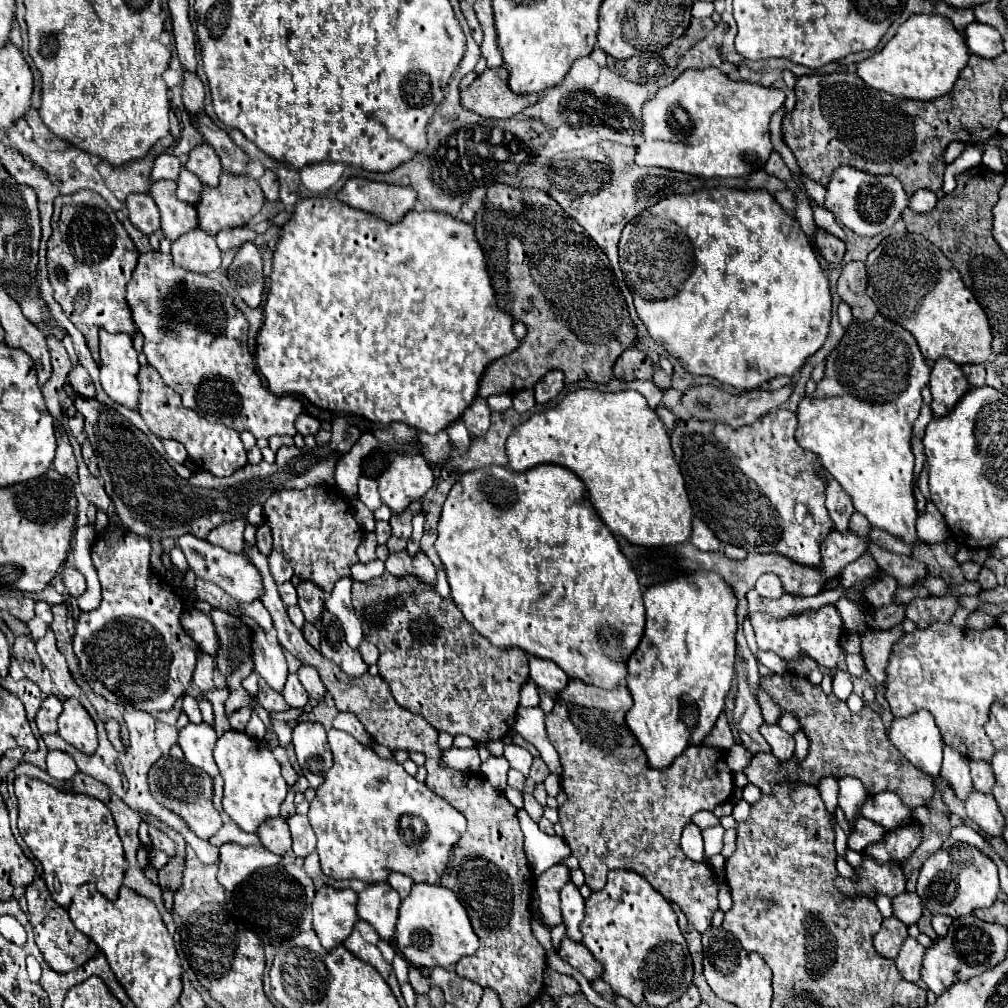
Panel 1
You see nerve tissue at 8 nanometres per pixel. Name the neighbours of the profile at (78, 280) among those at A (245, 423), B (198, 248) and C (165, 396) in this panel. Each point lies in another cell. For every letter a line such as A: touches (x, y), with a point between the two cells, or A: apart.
A: touches (125, 293)
B: apart
C: apart

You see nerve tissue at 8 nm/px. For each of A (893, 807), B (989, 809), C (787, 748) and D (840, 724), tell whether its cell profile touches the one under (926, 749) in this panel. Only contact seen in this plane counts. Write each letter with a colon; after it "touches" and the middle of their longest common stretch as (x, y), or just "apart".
A: apart
B: apart
C: apart
D: touches (906, 759)

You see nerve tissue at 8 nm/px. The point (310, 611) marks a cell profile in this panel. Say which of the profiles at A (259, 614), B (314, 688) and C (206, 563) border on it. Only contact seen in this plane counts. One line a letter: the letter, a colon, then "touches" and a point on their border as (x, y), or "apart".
A: apart
B: apart
C: apart

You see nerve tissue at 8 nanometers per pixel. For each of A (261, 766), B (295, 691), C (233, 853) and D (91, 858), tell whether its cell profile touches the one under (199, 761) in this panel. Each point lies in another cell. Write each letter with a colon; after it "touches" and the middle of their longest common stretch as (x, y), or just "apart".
A: touches (213, 756)
B: apart
C: apart
D: apart

